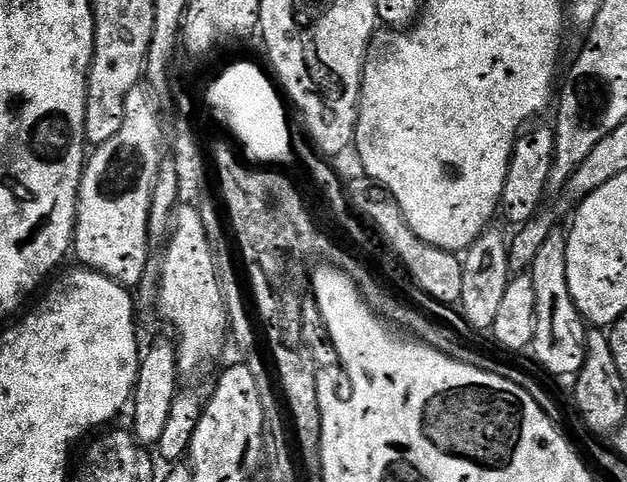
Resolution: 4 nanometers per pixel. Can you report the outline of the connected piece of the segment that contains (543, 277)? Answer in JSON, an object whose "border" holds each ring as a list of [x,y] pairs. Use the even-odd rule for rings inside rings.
{"border":[[[554,231],[538,247],[538,255],[531,263],[530,276],[536,292],[536,322],[534,323],[534,339],[530,353],[548,373],[556,377],[568,377],[579,374],[588,354],[589,326],[581,317],[574,299],[570,295],[570,287],[566,283],[566,243],[567,236],[563,232]]]}

